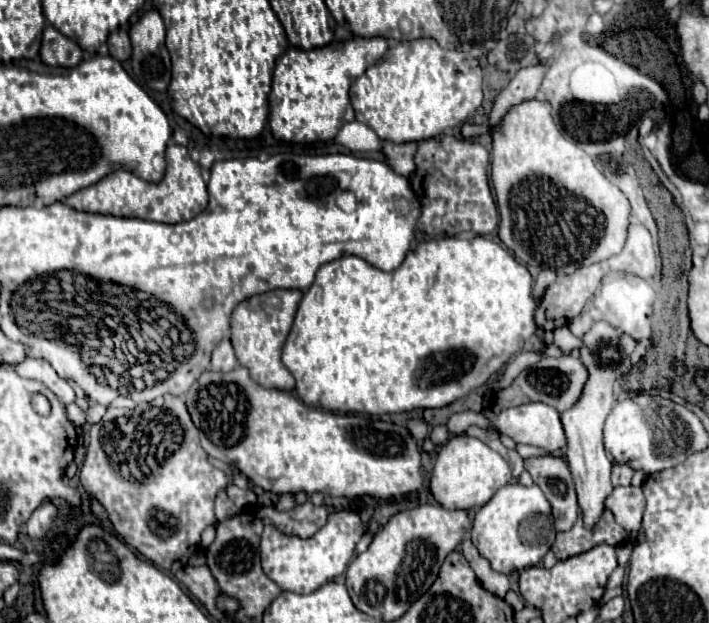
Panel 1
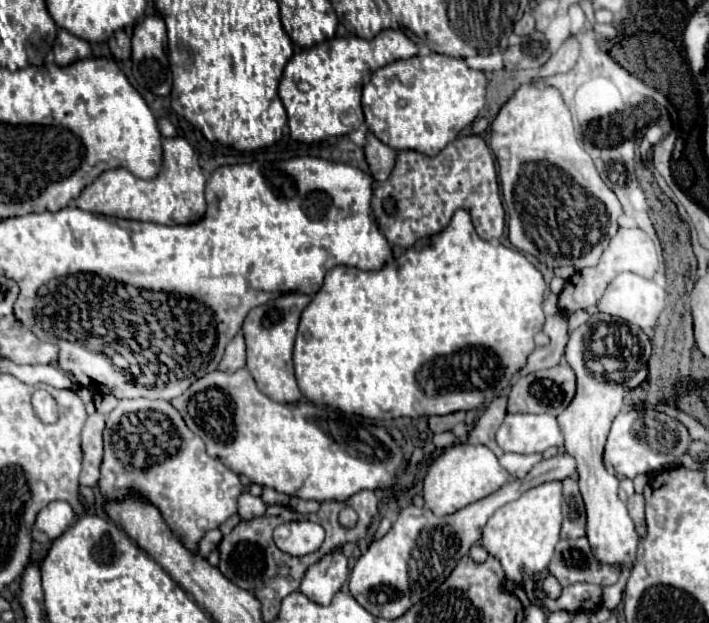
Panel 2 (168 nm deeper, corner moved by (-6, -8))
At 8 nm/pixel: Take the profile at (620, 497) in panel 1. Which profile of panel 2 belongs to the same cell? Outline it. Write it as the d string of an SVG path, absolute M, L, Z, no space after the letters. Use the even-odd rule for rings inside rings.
M634 493L628 501L628 513L636 525L636 533L640 535L640 539L646 537L646 521L644 521L644 497L640 493Z

